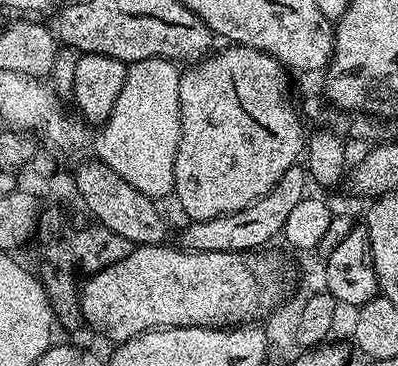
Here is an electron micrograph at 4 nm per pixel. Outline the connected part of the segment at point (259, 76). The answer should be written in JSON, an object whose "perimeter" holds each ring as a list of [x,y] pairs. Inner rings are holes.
{"perimeter":[[[226,45],[226,48],[222,52],[220,51],[211,53],[205,59],[189,64],[180,74],[180,129],[182,132],[176,149],[176,157],[174,158],[173,198],[178,199],[183,213],[187,215],[185,218],[190,221],[211,219],[228,213],[236,213],[240,209],[252,205],[252,201],[264,197],[264,193],[268,193],[275,187],[280,181],[280,177],[284,177],[284,173],[288,173],[288,169],[299,162],[300,156],[304,151],[304,135],[302,139],[302,123],[304,124],[304,119],[296,103],[290,100],[290,91],[286,88],[287,68],[260,49]]]}

